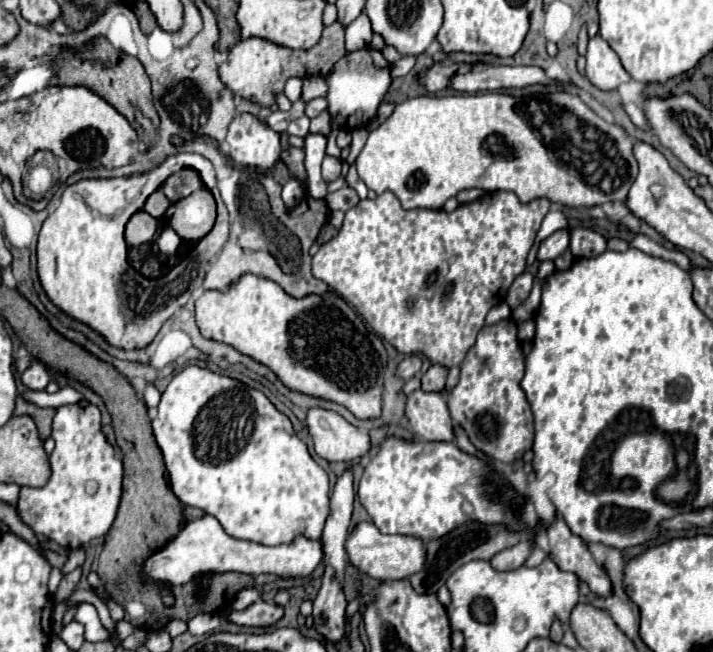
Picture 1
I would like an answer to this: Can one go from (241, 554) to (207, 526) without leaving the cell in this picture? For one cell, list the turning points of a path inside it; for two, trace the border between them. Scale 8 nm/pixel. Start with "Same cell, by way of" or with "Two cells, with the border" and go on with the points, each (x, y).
Same cell, by way of (222, 544)

